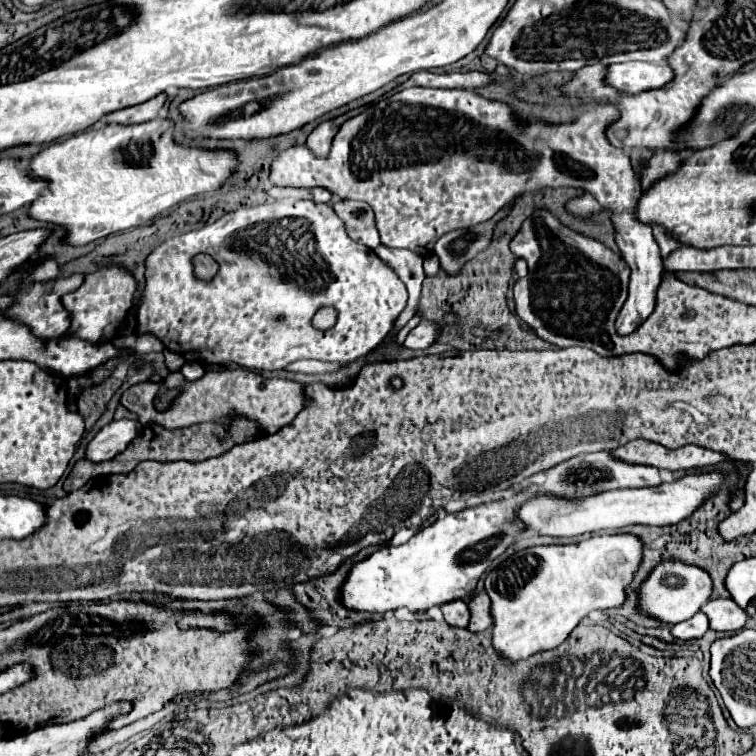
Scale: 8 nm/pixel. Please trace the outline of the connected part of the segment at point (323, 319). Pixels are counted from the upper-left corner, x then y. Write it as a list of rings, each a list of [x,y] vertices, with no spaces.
[[[321,309],[313,319],[313,325],[319,329],[327,329],[333,323],[335,323],[335,309]]]

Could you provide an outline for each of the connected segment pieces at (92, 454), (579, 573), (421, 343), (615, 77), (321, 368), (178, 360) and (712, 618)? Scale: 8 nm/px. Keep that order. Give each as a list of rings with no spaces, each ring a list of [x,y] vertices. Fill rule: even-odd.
[[[131,419],[111,421],[87,445],[85,457],[91,461],[97,461],[97,463],[105,461],[109,457],[115,457],[135,439],[135,435],[139,435],[141,429],[143,429],[143,425],[139,421],[131,421]]]
[[[631,533],[591,535],[575,545],[537,545],[513,553],[485,577],[485,591],[491,597],[493,615],[493,645],[509,661],[527,659],[537,651],[547,651],[561,645],[577,623],[595,609],[621,607],[627,599],[627,587],[643,561],[643,541]]]
[[[421,321],[415,329],[409,331],[409,335],[405,337],[405,347],[409,349],[415,349],[415,351],[423,351],[427,349],[429,345],[433,345],[437,339],[437,329],[433,323],[429,321]]]
[[[631,61],[609,65],[603,83],[623,91],[623,93],[641,93],[643,89],[657,89],[663,87],[673,71],[669,65],[661,63],[645,63],[645,61]]]
[[[297,361],[295,365],[291,365],[287,369],[289,371],[303,371],[303,373],[327,373],[327,371],[337,371],[339,367],[343,367],[343,365],[339,365],[339,363],[321,363],[321,361]]]
[[[168,349],[164,350],[165,363],[170,372],[178,371],[182,365],[186,362],[183,355],[169,351]]]
[[[711,599],[701,609],[709,617],[709,627],[715,631],[739,631],[747,621],[747,613],[733,599]]]

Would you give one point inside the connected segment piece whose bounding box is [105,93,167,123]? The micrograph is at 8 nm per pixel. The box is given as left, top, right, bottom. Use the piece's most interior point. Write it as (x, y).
(150, 109)

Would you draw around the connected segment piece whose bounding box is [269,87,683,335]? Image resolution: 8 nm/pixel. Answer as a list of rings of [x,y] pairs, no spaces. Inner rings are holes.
[[[409,87],[369,105],[363,111],[363,121],[359,117],[345,121],[349,133],[345,135],[344,125],[343,131],[340,126],[327,159],[315,157],[309,149],[285,149],[271,163],[269,181],[279,187],[321,185],[339,199],[367,201],[375,211],[381,243],[411,249],[421,257],[433,255],[433,245],[445,233],[491,219],[497,209],[523,193],[543,187],[581,187],[589,193],[567,203],[571,213],[583,217],[599,211],[601,205],[613,211],[615,243],[631,267],[629,297],[617,315],[615,331],[629,335],[653,313],[663,271],[651,227],[639,225],[635,217],[637,197],[641,185],[647,189],[665,173],[675,171],[683,157],[671,151],[653,155],[639,183],[625,151],[613,147],[605,137],[605,125],[619,117],[617,111],[606,104],[592,104],[571,123],[551,123],[549,131],[541,119],[465,121],[465,113],[519,117],[507,103],[485,99],[475,91]],[[459,103],[463,103],[463,111]],[[353,137],[369,141],[369,149],[351,149]]]

